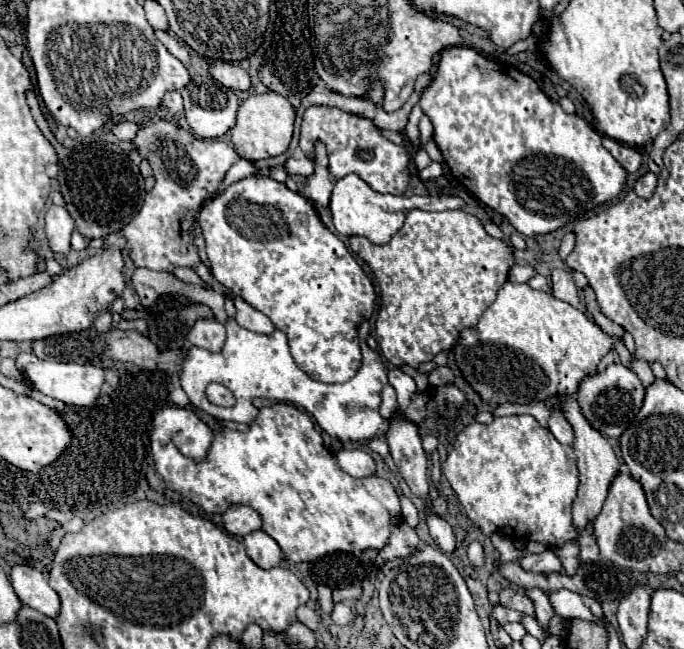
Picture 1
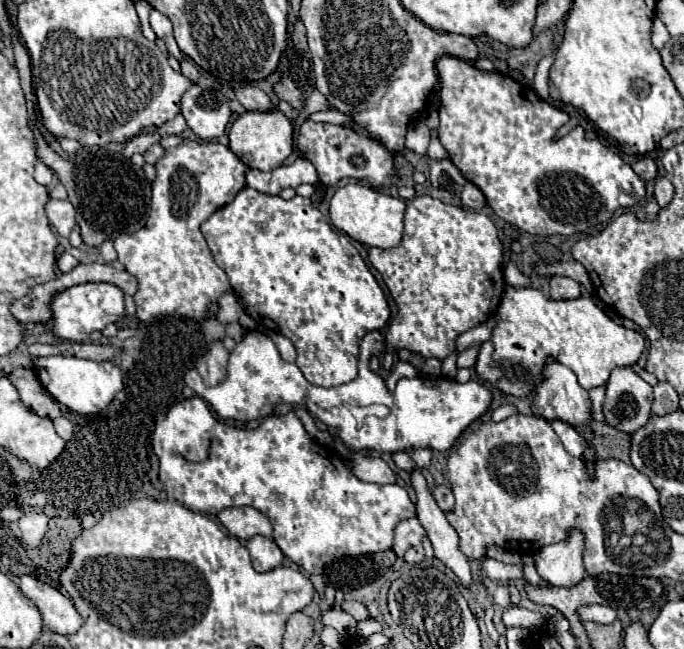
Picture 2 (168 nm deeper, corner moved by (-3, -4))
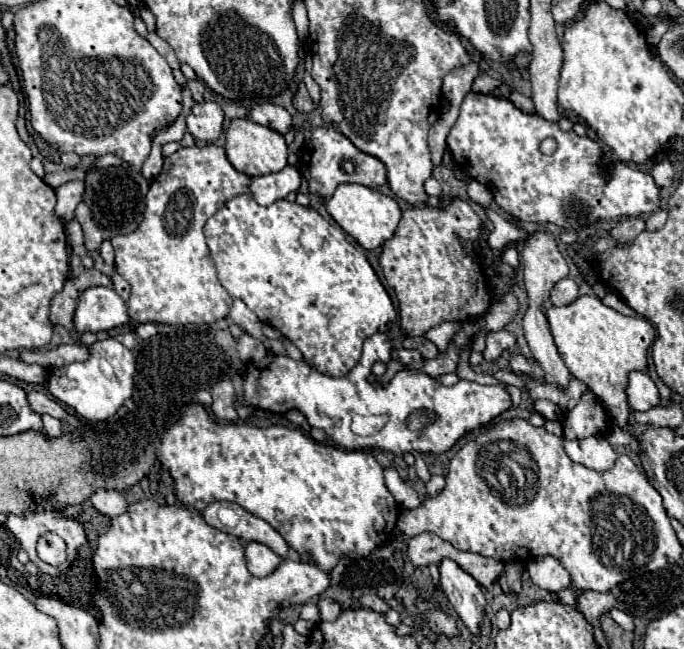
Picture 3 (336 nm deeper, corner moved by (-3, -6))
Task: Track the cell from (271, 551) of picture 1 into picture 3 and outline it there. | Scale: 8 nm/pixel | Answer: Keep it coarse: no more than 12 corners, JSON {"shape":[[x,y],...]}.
{"shape":[[247,543],[247,569],[267,577],[283,561],[263,543]]}

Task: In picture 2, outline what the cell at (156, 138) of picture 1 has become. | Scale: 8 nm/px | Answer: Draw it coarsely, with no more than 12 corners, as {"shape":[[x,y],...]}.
{"shape":[[225,145],[155,163],[151,213],[113,243],[141,321],[229,291],[199,225],[245,187]]}

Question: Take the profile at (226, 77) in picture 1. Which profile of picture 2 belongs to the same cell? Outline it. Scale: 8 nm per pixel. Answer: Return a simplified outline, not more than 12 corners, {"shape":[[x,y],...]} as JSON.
{"shape":[[255,83],[237,87],[235,97],[247,111],[269,111],[269,97]]}

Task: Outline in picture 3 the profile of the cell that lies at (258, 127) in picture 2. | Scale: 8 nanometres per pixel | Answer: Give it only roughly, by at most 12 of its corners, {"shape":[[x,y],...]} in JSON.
{"shape":[[249,119],[225,131],[229,163],[249,175],[287,165],[285,139]]}

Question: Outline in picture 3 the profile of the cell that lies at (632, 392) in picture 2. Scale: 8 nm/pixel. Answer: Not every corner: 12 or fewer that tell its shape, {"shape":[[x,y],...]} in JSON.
{"shape":[[643,371],[627,383],[629,407],[649,411],[659,405],[659,391]]}

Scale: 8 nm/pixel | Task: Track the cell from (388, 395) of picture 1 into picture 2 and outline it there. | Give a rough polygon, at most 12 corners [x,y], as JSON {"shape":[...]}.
{"shape":[[405,361],[396,364],[386,380],[387,389],[393,391],[398,379],[415,377],[417,369]]}

